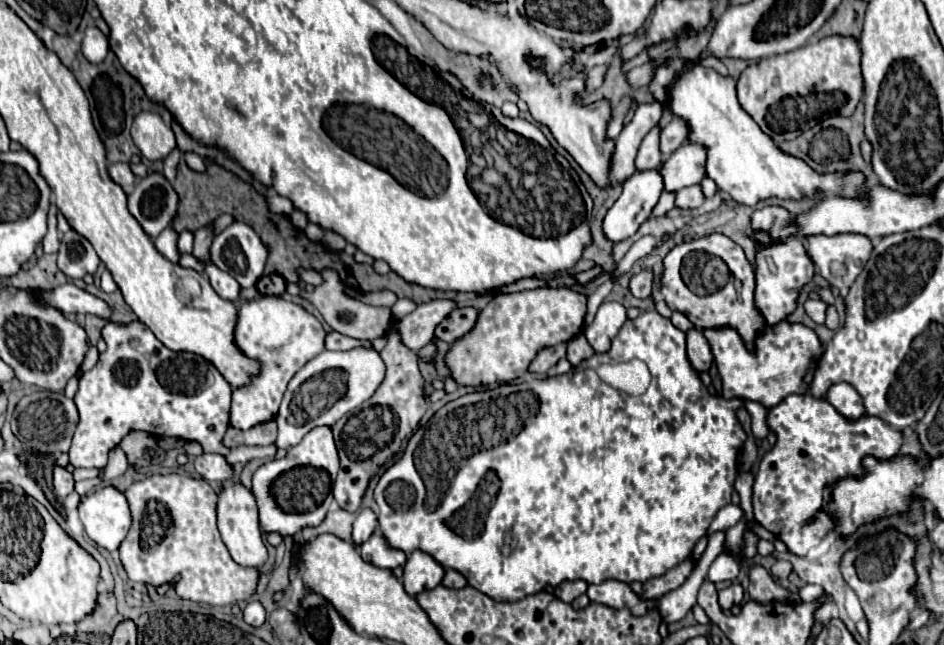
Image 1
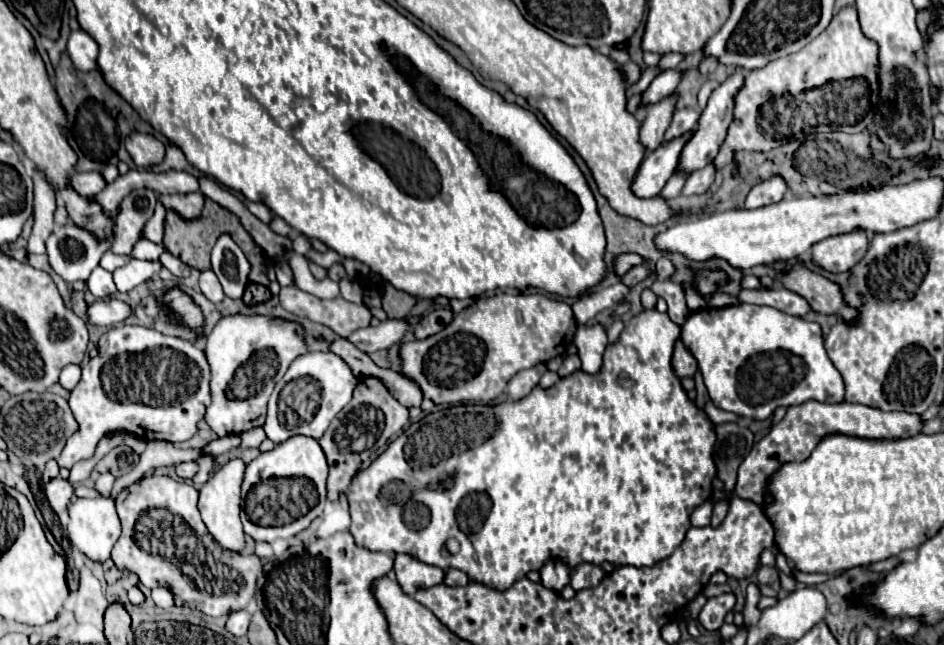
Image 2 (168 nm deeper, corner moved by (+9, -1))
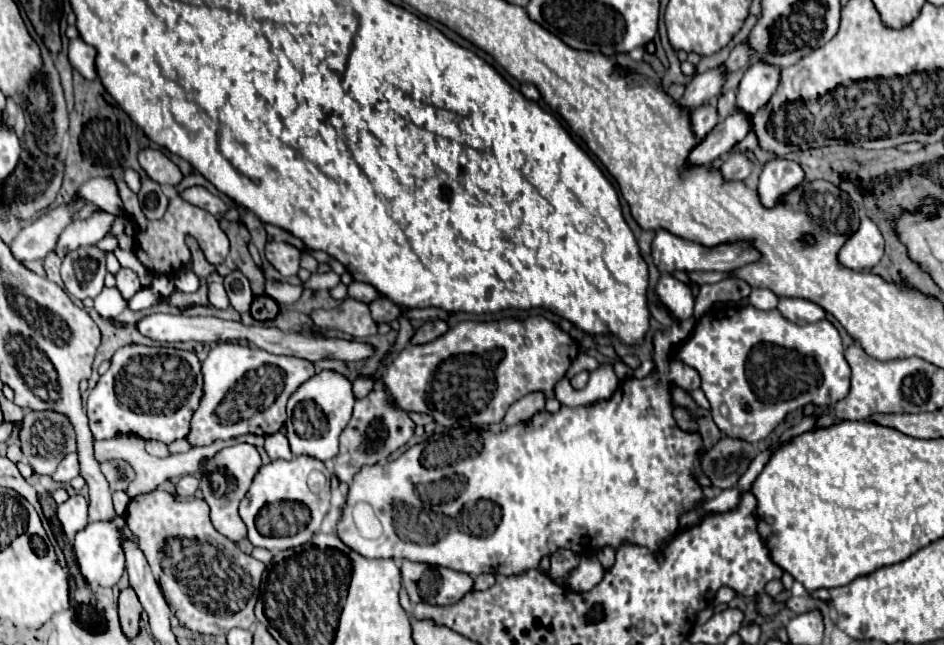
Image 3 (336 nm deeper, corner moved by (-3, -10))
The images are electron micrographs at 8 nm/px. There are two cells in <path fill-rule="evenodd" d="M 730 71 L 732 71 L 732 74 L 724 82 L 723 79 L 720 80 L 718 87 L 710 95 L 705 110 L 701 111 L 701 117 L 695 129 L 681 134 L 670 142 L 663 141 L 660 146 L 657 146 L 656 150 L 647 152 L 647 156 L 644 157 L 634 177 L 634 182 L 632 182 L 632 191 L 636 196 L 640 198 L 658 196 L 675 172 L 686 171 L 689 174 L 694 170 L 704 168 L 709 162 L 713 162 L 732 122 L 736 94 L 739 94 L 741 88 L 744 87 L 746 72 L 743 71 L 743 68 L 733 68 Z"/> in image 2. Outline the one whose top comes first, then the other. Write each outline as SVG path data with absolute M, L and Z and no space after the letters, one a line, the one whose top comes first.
M733 68L730 71L732 71L732 74L724 82L723 79L720 80L718 87L710 95L705 110L701 111L701 117L697 122L697 127L695 127L695 134L684 146L677 171L686 171L689 174L694 170L700 170L700 168L707 166L709 162L713 162L719 153L720 146L727 136L728 128L733 119L736 94L739 94L741 88L744 87L746 73L743 68Z
M695 129L681 134L678 138L663 141L656 150L647 152L632 182L632 191L640 198L660 195L666 182L677 172L684 146L695 134Z

